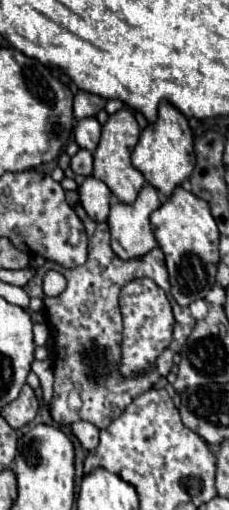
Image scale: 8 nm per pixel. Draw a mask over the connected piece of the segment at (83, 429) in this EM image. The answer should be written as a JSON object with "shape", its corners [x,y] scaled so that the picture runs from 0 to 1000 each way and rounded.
{"shape":[[[336,825],[336,829],[310,833],[310,845],[354,865],[362,880],[397,884],[397,880],[424,876],[424,869],[432,869],[432,841],[406,829],[389,829],[389,825]]]}

